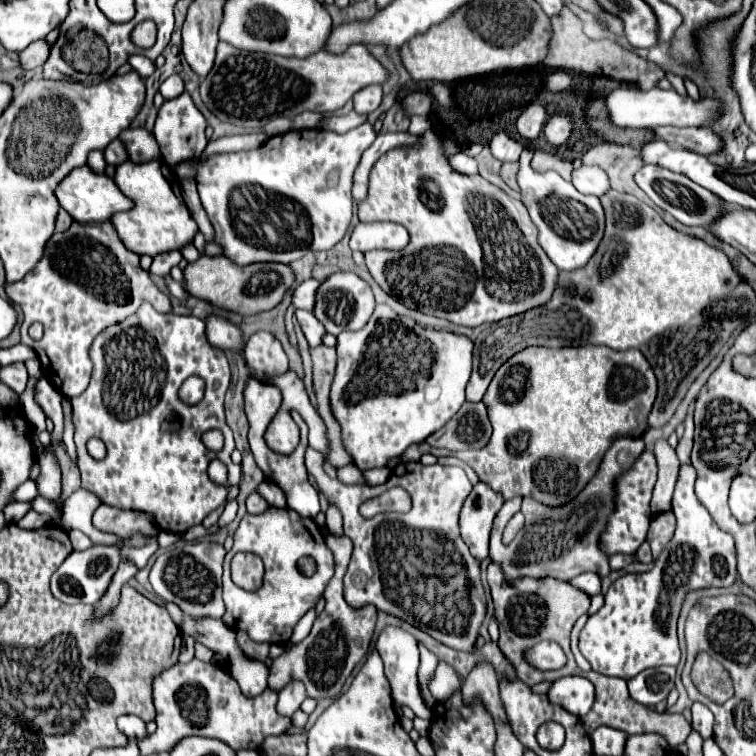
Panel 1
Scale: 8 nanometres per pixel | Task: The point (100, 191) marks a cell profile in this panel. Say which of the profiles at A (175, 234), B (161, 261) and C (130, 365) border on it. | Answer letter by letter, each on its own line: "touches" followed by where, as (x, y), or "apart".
A: touches (122, 194)
B: apart
C: apart

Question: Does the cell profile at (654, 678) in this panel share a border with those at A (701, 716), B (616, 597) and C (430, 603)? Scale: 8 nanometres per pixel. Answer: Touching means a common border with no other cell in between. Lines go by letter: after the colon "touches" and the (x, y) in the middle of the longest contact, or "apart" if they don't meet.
A: apart
B: touches (649, 668)
C: apart

